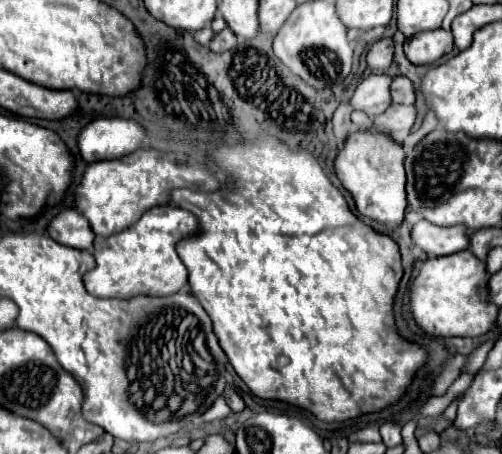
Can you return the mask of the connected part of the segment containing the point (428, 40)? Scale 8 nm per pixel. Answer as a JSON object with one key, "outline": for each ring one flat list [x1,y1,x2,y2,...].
{"outline":[[444,29,416,33,414,37,406,39,406,43,404,43,404,53,406,53,408,61,414,65,434,63,440,57,448,55,452,49,454,49,452,33,444,31]]}

